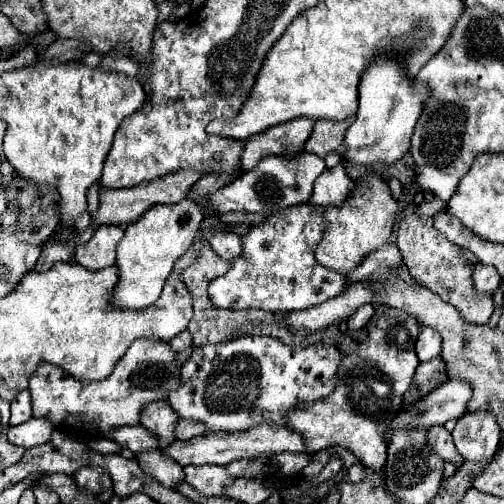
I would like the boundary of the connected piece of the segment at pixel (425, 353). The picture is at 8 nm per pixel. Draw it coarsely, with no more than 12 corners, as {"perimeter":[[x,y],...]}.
{"perimeter":[[422,327],[416,341],[420,361],[440,355],[442,337],[436,329]]}

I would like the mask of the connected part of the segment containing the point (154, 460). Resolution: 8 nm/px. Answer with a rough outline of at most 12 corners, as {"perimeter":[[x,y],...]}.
{"perimeter":[[158,449],[138,453],[140,467],[164,487],[184,481],[184,467]]}

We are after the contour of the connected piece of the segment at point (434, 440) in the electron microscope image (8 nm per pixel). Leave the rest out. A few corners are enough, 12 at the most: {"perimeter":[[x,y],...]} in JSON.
{"perimeter":[[442,425],[428,429],[434,453],[456,467],[464,463]]}

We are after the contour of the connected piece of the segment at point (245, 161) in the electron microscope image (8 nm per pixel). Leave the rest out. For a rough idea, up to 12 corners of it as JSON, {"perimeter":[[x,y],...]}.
{"perimeter":[[300,117],[250,137],[242,169],[302,147],[314,119]]}

